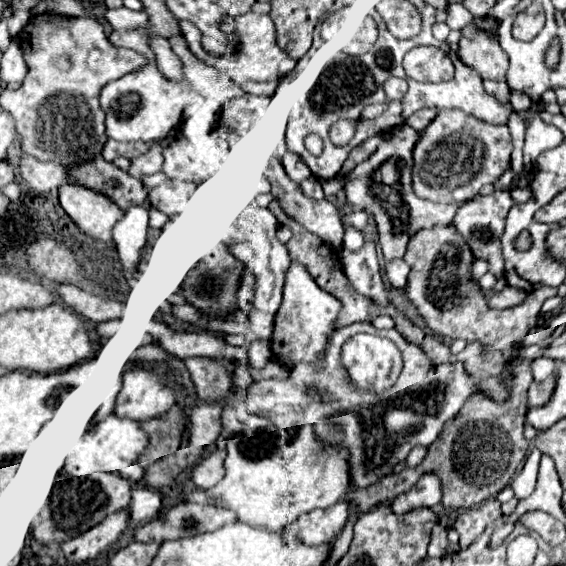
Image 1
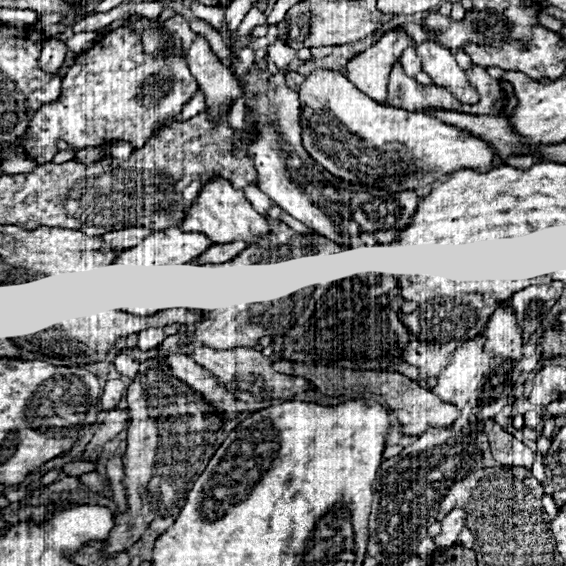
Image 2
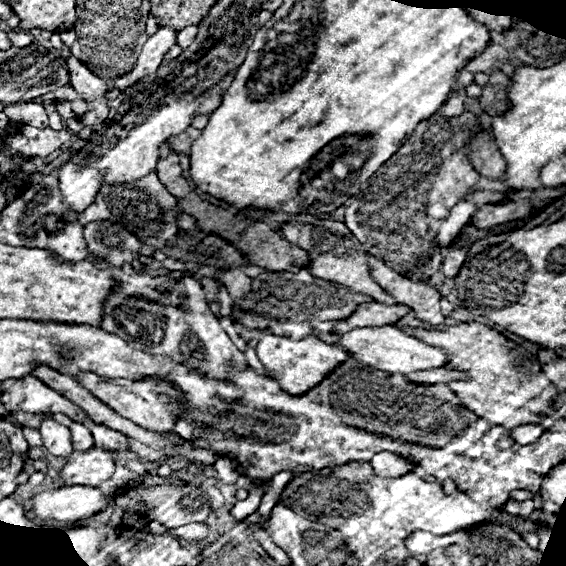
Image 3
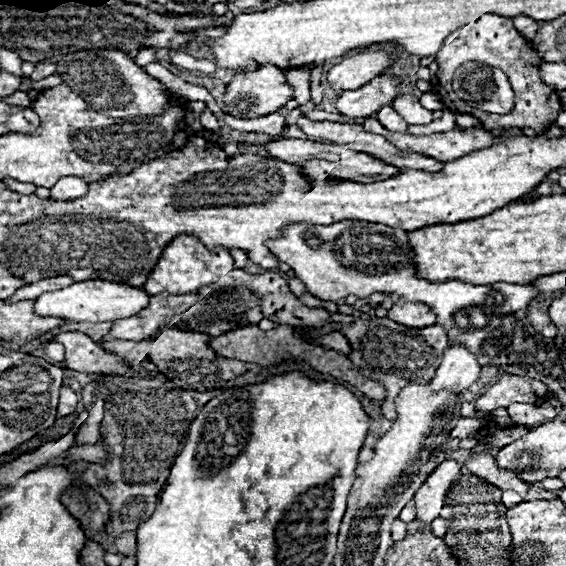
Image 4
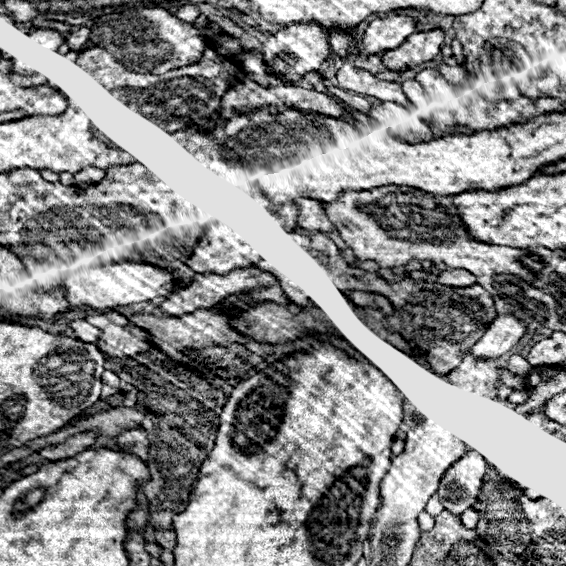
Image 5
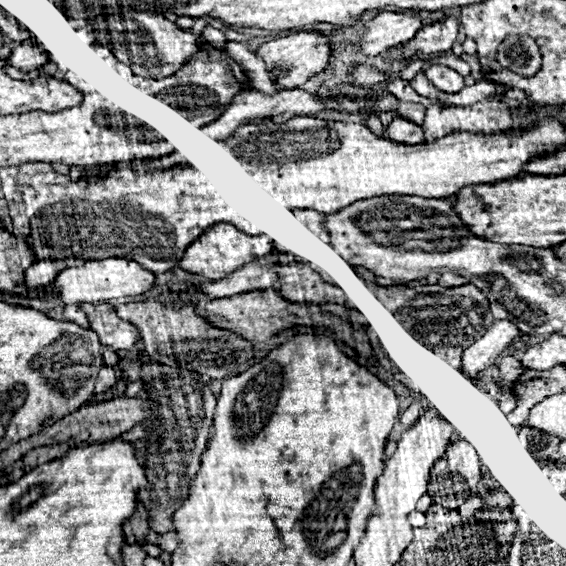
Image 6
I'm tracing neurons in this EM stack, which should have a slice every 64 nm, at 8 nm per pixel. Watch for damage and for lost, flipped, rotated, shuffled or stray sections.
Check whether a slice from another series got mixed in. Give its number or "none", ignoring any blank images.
1

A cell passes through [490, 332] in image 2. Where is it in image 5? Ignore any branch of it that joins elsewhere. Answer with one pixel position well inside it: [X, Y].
[505, 333]

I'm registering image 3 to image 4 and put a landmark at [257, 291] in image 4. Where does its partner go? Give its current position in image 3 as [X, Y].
[256, 307]

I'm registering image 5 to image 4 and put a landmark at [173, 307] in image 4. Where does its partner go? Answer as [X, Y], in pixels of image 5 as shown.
[216, 285]

